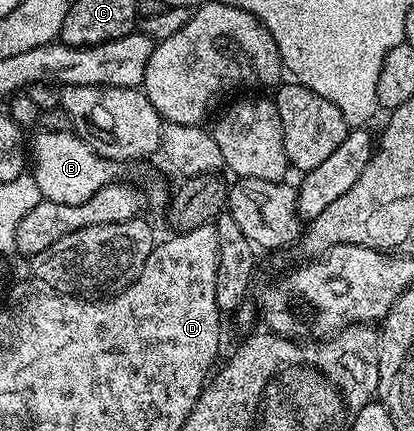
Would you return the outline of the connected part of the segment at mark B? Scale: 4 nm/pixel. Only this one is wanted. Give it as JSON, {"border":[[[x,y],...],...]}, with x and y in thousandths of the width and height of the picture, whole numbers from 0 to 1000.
{"border":[[[94,302],[77,332],[77,413],[89,425],[104,462],[138,473],[200,473],[258,425],[278,422],[292,406],[292,381],[242,364],[181,306]]]}

